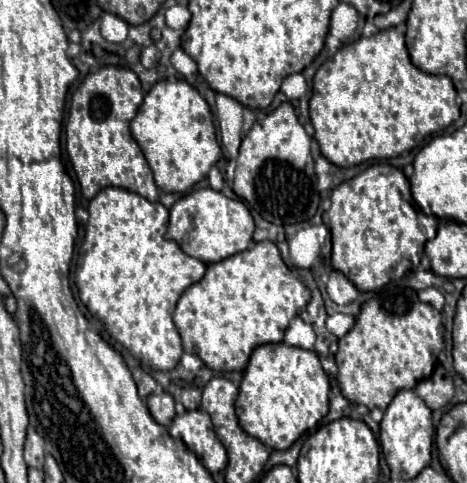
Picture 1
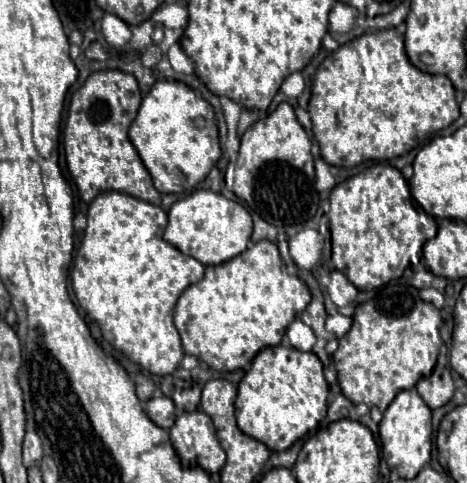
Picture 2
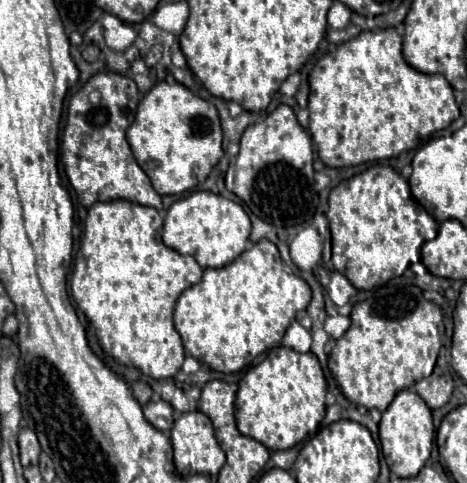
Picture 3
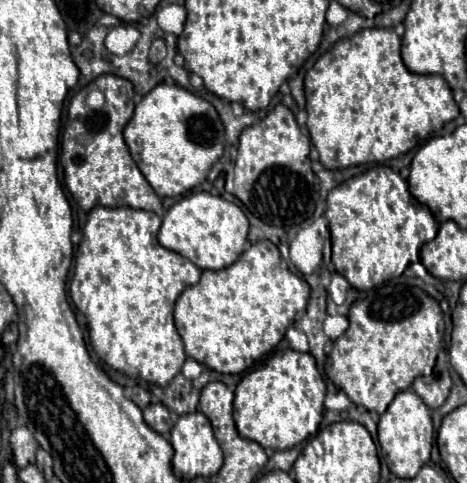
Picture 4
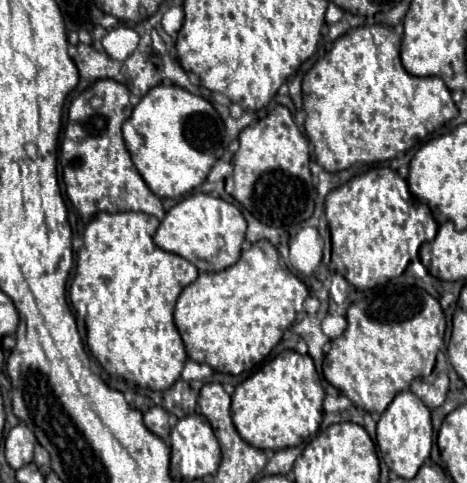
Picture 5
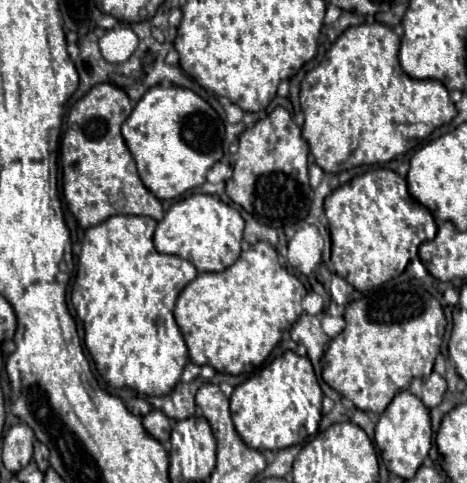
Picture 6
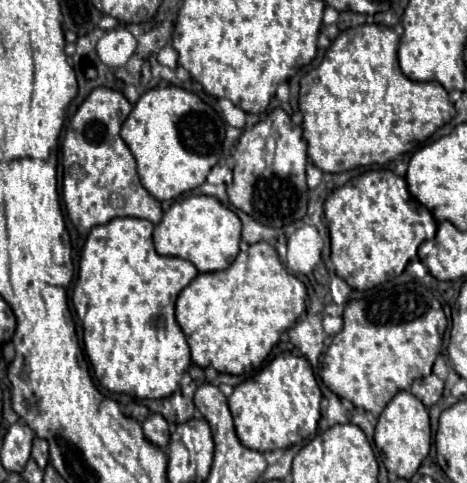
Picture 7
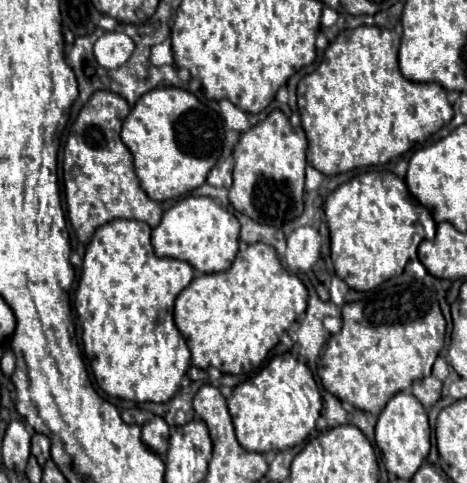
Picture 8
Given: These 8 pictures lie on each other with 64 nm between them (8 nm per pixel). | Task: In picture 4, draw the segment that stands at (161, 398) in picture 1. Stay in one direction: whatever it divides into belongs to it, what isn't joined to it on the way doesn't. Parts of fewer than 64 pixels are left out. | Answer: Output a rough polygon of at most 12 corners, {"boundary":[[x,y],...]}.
{"boundary":[[160,402],[144,408],[146,424],[170,438],[170,410]]}

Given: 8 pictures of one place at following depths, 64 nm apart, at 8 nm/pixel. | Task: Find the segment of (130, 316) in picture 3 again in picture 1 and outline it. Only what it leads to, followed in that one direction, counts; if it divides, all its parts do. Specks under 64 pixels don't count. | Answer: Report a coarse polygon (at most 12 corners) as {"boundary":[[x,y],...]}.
{"boundary":[[108,186],[90,200],[80,300],[156,370],[206,264],[168,210]]}

